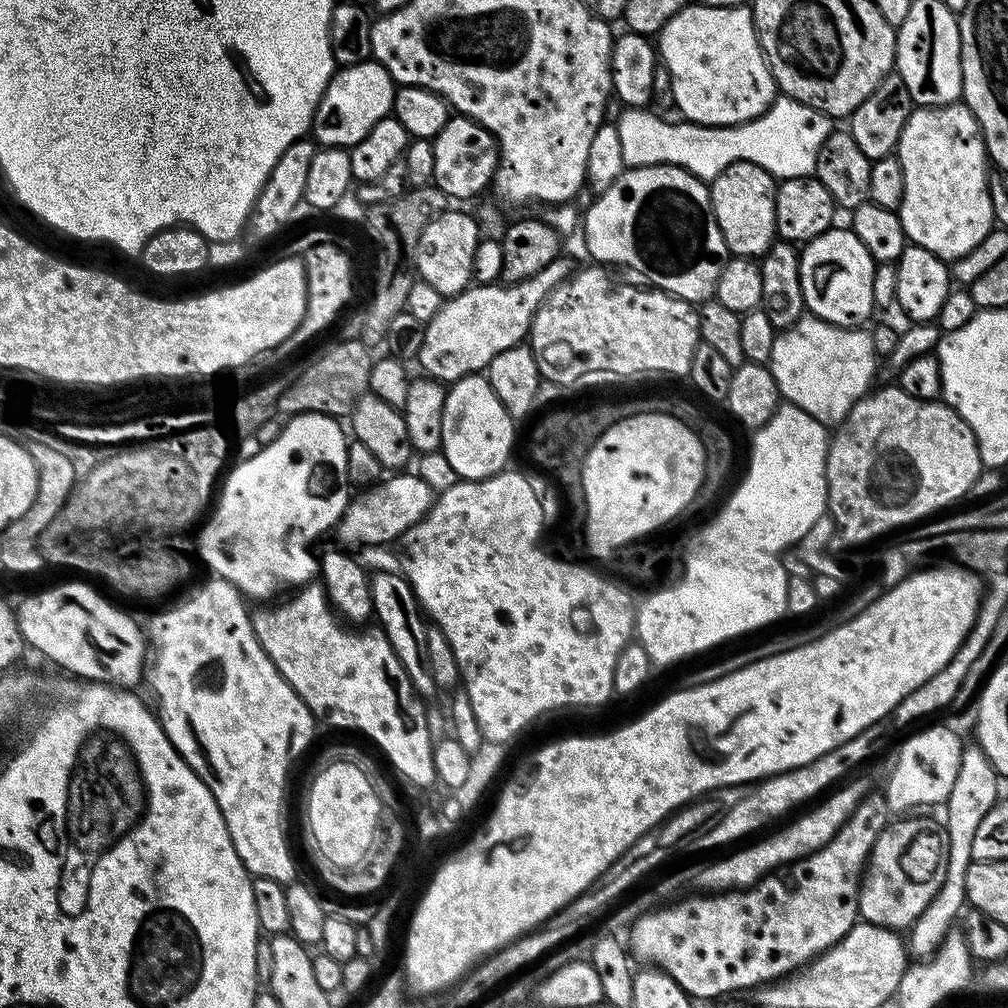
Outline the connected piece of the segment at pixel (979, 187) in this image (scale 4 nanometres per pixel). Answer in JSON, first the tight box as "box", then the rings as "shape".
{"box":[894,103,993,258],"shape":[[[963,103],[944,104],[941,108],[917,107],[902,130],[894,155],[900,160],[904,179],[898,222],[904,228],[905,237],[915,247],[930,250],[941,258],[958,257],[972,249],[973,244],[983,242],[993,231],[988,151],[984,148],[984,136],[974,114]]]}

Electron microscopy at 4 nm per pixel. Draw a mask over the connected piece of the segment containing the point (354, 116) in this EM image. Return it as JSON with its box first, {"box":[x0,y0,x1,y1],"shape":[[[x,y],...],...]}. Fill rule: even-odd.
{"box":[316,59,397,146],"shape":[[[375,59],[366,60],[363,64],[344,66],[333,75],[332,81],[326,86],[324,97],[316,110],[322,110],[319,118],[324,146],[348,146],[353,141],[366,138],[366,134],[378,122],[393,115],[392,103],[396,97],[397,85],[384,67]],[[352,108],[352,112],[351,112]]]}

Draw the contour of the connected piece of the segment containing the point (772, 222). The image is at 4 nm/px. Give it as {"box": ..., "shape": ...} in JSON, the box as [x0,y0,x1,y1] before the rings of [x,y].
{"box":[711,162,777,258],"shape":[[[734,162],[718,174],[718,178],[711,181],[712,219],[718,222],[718,230],[722,230],[723,247],[729,248],[732,256],[746,256],[759,258],[770,247],[776,235],[776,186],[777,177],[771,176],[762,166],[754,166],[754,162]]]}

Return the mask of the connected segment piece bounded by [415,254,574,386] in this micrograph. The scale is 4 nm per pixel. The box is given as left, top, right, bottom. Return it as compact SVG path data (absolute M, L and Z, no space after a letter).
M564 254L557 256L554 262L542 266L542 270L538 270L538 274L530 274L530 278L525 280L519 280L513 284L476 282L456 296L447 297L441 303L444 305L424 324L422 346L415 358L415 363L420 364L421 370L424 371L421 373L429 380L438 380L451 386L457 380L461 380L463 376L483 373L491 360L498 358L498 354L502 354L502 350L510 350L516 344L525 343L532 331L532 319L538 314L538 310L546 302L546 298L559 284L564 283L569 276L573 275L574 267L572 268L572 264L566 256Z

